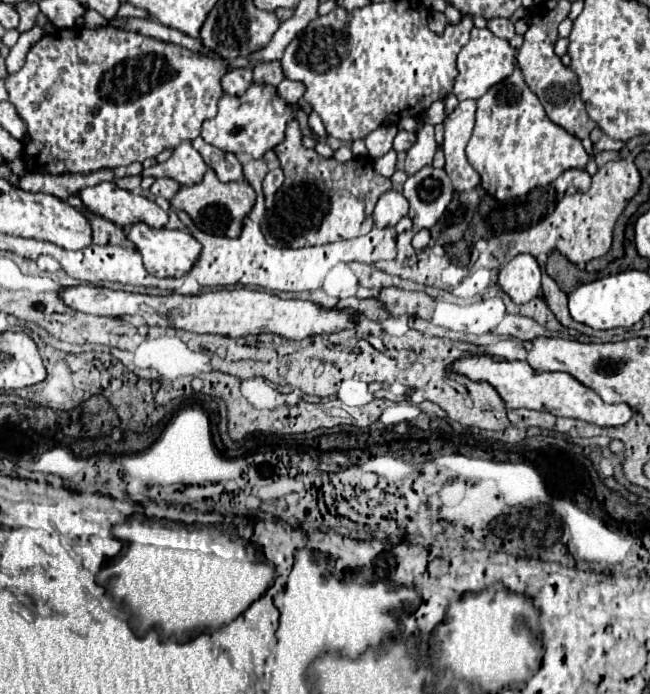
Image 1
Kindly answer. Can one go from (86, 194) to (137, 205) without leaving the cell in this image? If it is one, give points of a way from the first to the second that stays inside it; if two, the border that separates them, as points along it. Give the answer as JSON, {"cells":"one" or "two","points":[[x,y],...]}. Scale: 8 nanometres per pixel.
{"cells":"one","points":[[99,202],[116,199],[136,207]]}

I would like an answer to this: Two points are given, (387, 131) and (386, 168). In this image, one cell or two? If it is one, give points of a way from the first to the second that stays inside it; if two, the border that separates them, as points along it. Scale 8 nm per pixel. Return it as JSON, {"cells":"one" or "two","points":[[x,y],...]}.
{"cells":"two","points":[[372,160],[383,157],[385,154],[388,154],[392,149]]}

